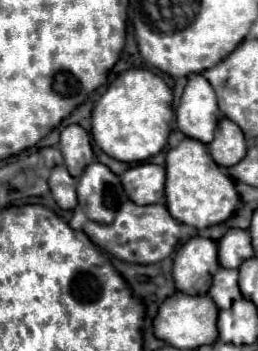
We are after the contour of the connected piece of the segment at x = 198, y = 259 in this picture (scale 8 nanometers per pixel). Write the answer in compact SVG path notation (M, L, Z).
M193 236L175 254L173 280L179 292L197 296L207 294L211 276L219 270L217 244L209 238Z

